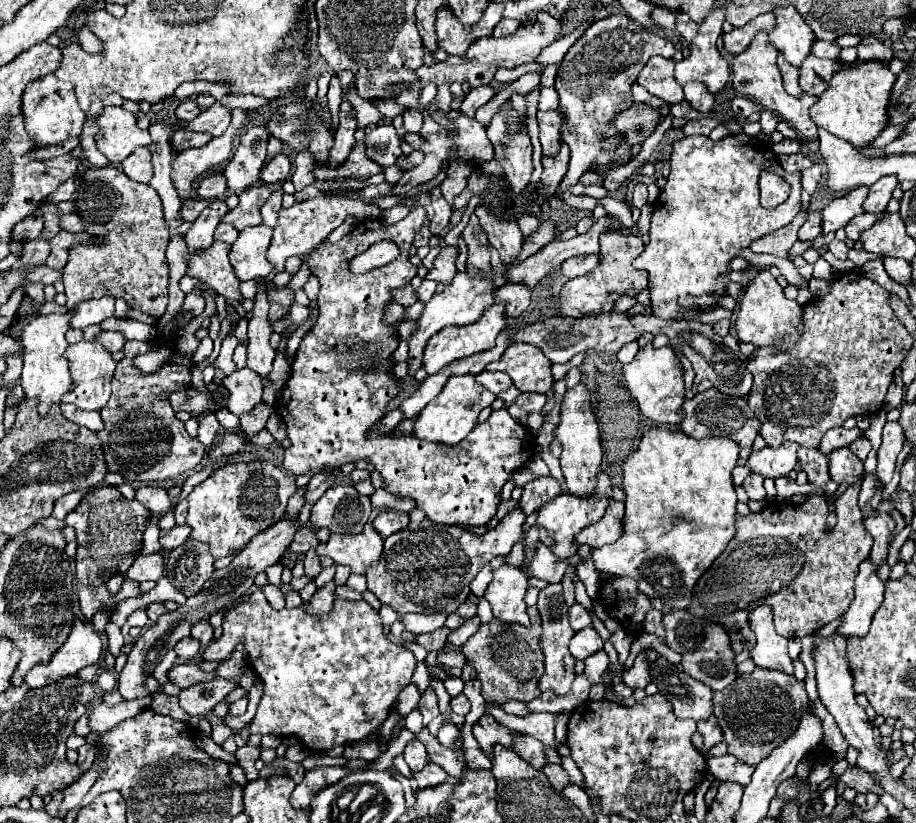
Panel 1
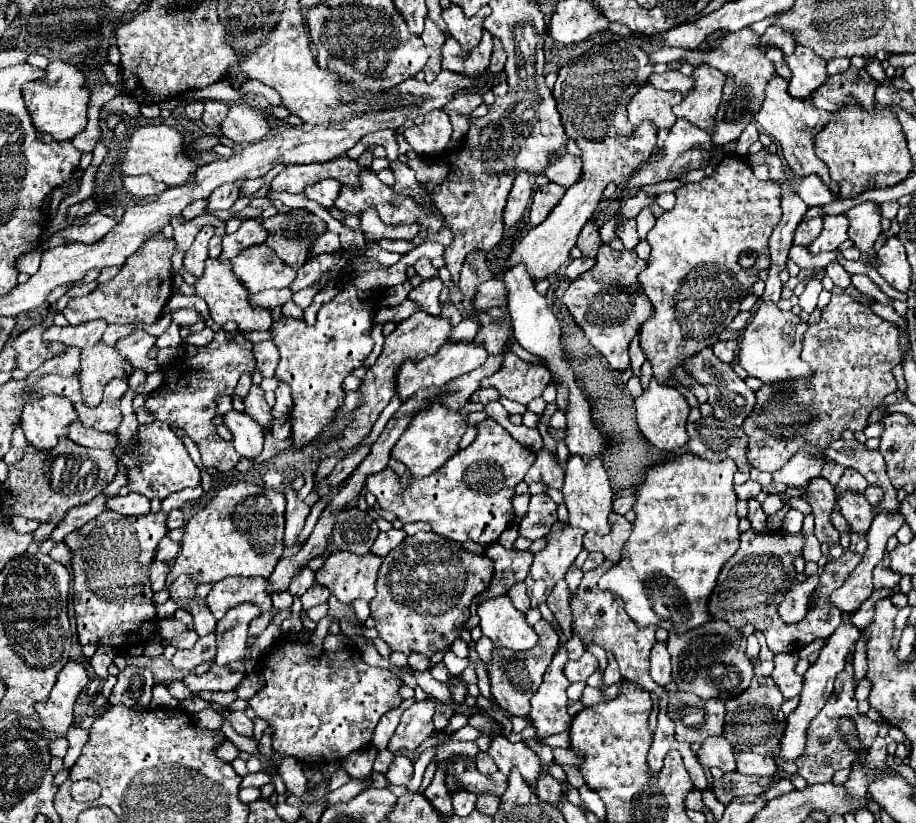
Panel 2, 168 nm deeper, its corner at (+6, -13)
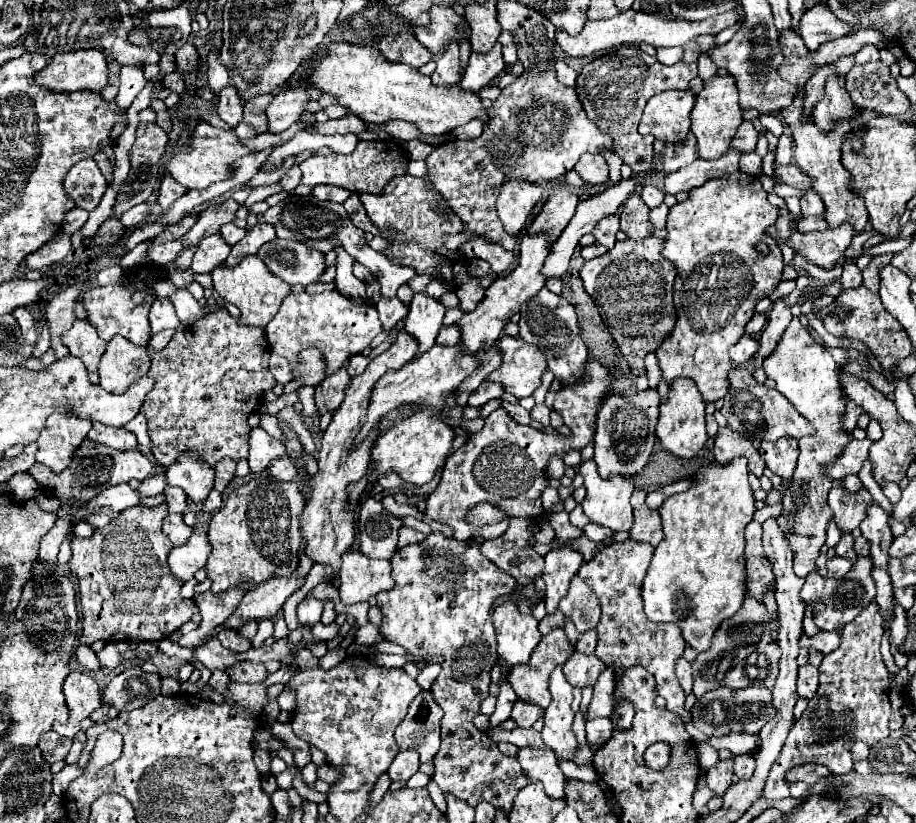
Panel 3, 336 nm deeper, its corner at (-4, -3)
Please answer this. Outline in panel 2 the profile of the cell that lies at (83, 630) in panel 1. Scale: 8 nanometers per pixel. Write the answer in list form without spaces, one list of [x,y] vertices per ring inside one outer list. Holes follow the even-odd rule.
[[[69,661],[49,695],[45,705],[37,705],[37,713],[41,719],[41,729],[55,733],[55,737],[63,737],[71,725],[75,725],[75,701],[89,683],[89,673],[81,663]]]

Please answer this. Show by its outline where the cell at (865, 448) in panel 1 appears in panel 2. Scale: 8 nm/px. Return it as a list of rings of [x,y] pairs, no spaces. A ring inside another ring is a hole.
[[[847,469],[837,485],[837,493],[847,493],[847,491],[855,491],[855,493],[863,493],[867,489],[867,481],[863,475],[859,475],[855,469]]]

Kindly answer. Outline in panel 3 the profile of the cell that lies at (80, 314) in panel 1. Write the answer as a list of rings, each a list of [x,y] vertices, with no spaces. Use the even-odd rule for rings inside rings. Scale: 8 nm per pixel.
[[[87,319],[75,321],[73,327],[69,331],[65,331],[65,335],[61,339],[69,347],[71,355],[75,355],[75,357],[79,357],[83,361],[83,365],[89,371],[91,383],[99,383],[97,369],[99,369],[99,359],[101,359],[101,355],[105,351],[107,341],[103,341],[97,335],[97,329]]]

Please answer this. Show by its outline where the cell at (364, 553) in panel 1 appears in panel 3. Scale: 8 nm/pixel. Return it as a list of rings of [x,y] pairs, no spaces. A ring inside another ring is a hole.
[[[347,551],[339,569],[339,597],[345,605],[367,601],[371,595],[393,587],[391,563],[387,559],[371,559],[361,551]]]

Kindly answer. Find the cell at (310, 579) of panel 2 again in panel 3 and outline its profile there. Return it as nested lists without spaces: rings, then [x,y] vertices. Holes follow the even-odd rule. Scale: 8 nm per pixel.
[[[305,595],[305,599],[297,605],[297,617],[301,623],[315,625],[315,623],[319,623],[321,613],[323,613],[323,603],[311,595]]]

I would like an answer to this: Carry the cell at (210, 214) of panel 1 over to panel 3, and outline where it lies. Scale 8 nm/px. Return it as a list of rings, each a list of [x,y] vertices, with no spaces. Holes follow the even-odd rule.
[[[219,233],[205,237],[195,249],[191,269],[195,273],[211,273],[213,267],[221,265],[227,259],[229,251],[231,251],[231,247],[225,243],[225,239]]]

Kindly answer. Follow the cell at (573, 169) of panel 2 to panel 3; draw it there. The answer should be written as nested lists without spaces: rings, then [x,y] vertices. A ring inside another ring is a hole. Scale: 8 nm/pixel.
[[[599,153],[581,155],[581,159],[577,161],[577,165],[573,169],[589,185],[601,185],[601,183],[605,183],[609,179],[607,163],[605,163],[605,159]]]

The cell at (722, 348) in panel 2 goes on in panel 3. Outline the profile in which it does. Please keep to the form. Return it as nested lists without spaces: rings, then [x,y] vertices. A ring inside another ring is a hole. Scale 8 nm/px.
[[[743,335],[737,341],[737,345],[733,345],[729,349],[729,355],[731,355],[731,359],[733,359],[735,365],[743,365],[743,363],[751,361],[751,357],[757,353],[757,349],[759,349],[759,343],[751,335]]]

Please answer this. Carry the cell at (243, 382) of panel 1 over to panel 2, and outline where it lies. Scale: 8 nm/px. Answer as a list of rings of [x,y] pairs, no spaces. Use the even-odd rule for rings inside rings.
[[[229,411],[225,415],[225,425],[233,433],[233,445],[241,457],[255,459],[263,451],[263,431],[247,413]]]

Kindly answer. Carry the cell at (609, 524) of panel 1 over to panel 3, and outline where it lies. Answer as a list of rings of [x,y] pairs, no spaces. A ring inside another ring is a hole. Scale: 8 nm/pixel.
[[[635,489],[633,497],[631,497],[631,505],[633,505],[633,527],[629,531],[629,539],[637,541],[637,543],[649,543],[649,545],[657,545],[663,539],[663,531],[661,531],[661,517],[657,515],[655,509],[649,509],[645,505],[645,491]]]

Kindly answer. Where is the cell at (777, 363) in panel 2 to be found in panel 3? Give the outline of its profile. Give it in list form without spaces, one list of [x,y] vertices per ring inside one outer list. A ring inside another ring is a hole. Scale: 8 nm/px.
[[[793,317],[773,353],[763,359],[763,369],[767,377],[775,379],[775,389],[783,393],[789,403],[793,403],[793,407],[797,407],[797,411],[801,411],[801,415],[815,427],[813,437],[799,439],[801,453],[797,459],[797,469],[793,473],[793,481],[787,481],[787,487],[781,491],[783,513],[777,517],[781,529],[789,535],[791,549],[795,551],[795,575],[805,577],[815,569],[819,549],[825,543],[825,527],[833,519],[829,505],[825,503],[825,495],[833,487],[833,481],[823,473],[821,463],[835,459],[853,435],[841,427],[845,401],[839,387],[839,367],[833,357],[825,353],[821,345],[815,343],[815,339],[803,329],[799,317]]]

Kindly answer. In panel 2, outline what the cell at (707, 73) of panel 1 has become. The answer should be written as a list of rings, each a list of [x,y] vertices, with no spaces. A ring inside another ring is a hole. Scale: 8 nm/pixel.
[[[709,65],[695,67],[695,85],[683,101],[673,107],[673,113],[679,119],[687,119],[703,131],[715,131],[715,113],[721,101],[721,89],[725,85],[723,73]]]

